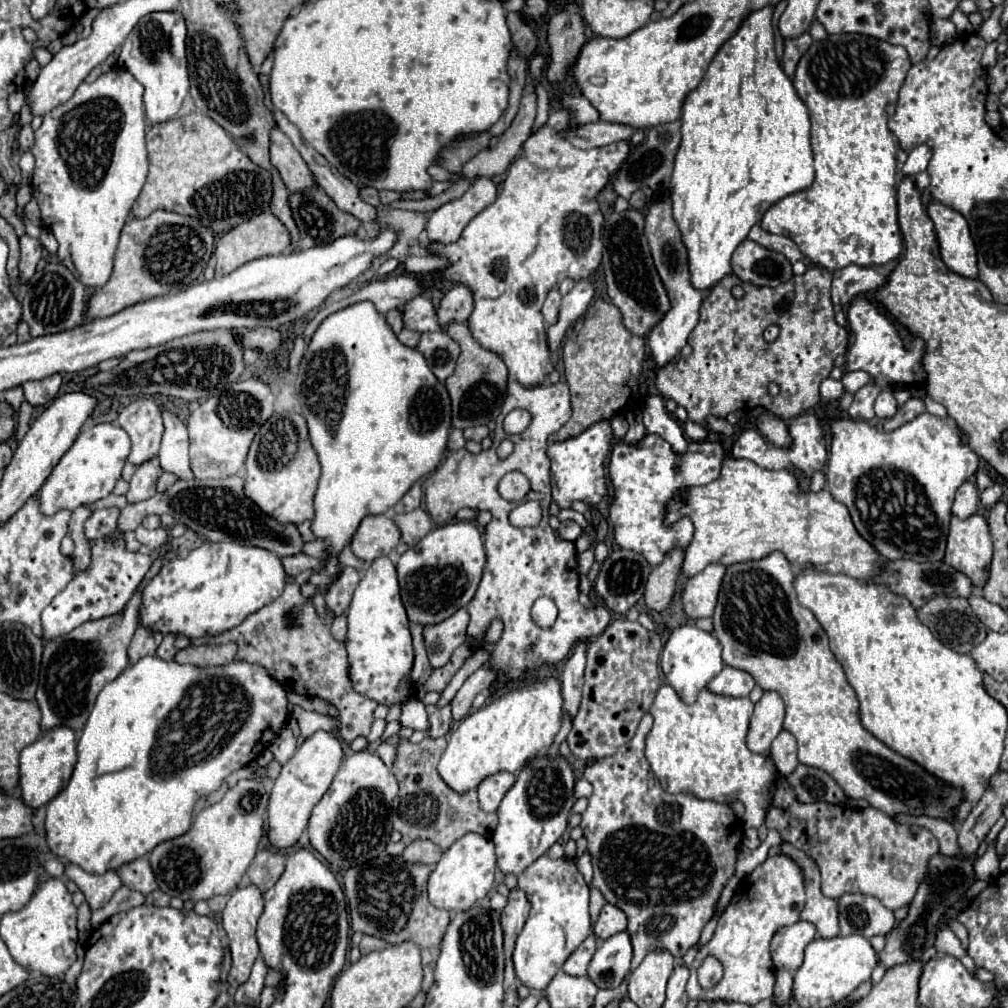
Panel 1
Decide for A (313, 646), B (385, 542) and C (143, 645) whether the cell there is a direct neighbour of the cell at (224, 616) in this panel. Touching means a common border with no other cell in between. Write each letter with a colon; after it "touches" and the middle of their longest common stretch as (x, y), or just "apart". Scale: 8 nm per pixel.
A: touches (255, 611)
B: apart
C: touches (151, 629)

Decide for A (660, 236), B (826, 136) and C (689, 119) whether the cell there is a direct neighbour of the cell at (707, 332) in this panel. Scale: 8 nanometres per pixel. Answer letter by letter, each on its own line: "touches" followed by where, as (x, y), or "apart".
A: touches (698, 318)
B: touches (822, 267)
C: touches (718, 282)

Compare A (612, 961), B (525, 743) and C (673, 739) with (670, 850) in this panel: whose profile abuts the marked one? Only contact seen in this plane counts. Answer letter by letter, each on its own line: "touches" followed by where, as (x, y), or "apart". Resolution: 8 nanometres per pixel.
A: touches (632, 948)
B: apart
C: touches (660, 782)

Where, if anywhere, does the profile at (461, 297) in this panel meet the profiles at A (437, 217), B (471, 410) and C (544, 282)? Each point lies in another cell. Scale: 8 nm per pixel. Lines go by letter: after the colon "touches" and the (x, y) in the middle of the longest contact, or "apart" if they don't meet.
A: apart
B: touches (454, 321)
C: touches (472, 297)

